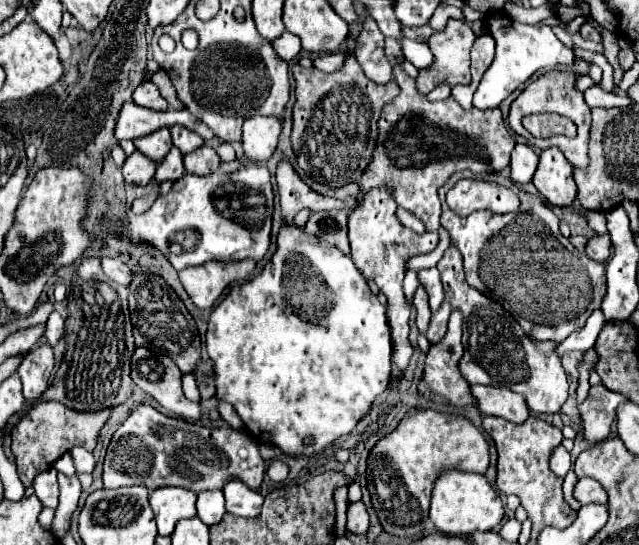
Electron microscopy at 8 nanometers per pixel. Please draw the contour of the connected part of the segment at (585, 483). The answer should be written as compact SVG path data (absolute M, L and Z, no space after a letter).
M581 477L575 489L575 497L585 505L585 503L607 503L607 493L605 489L591 477Z

